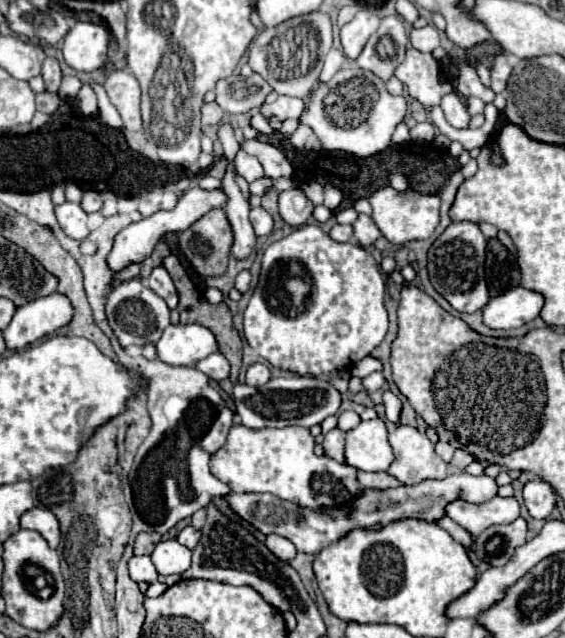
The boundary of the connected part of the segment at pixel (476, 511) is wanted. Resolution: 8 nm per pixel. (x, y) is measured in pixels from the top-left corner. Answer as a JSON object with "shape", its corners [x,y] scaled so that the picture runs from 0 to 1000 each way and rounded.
{"shape":[[[874,777],[860,790],[832,790],[821,784],[807,784],[804,790],[793,790],[789,806],[821,824],[835,840],[846,840],[864,824],[874,821],[903,821],[920,809],[920,790],[910,777],[885,781]]]}

